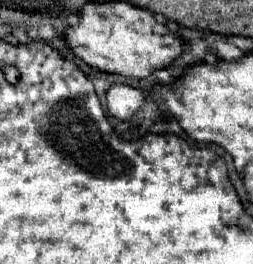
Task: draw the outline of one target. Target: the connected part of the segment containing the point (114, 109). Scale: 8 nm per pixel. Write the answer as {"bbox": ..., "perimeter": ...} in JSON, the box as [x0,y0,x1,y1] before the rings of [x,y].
{"bbox":[106,84,146,120],"perimeter":[[[112,84],[106,92],[106,100],[110,116],[118,120],[130,120],[146,98],[138,88],[130,88],[126,84]]]}

